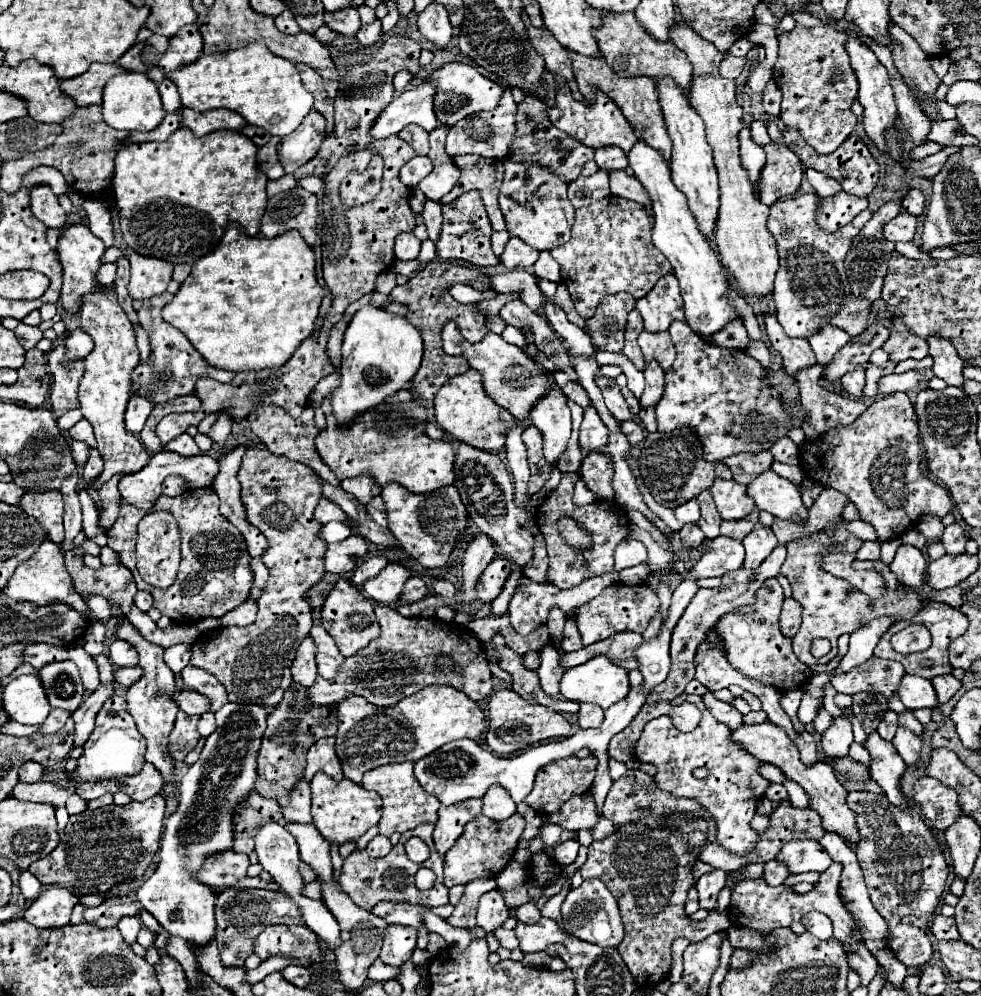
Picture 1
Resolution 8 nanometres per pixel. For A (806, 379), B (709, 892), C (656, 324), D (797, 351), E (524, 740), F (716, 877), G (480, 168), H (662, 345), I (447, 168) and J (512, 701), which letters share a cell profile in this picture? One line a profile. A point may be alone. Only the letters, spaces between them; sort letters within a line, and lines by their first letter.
A
B F
C
D
E J
G
H
I

